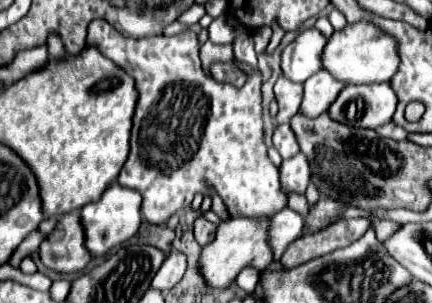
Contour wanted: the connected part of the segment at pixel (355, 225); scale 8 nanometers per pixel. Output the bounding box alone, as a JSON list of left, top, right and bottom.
[280,218,370,268]

